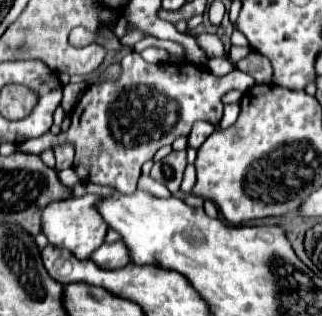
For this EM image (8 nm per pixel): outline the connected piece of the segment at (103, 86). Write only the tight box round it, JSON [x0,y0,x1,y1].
[17,56,255,194]

